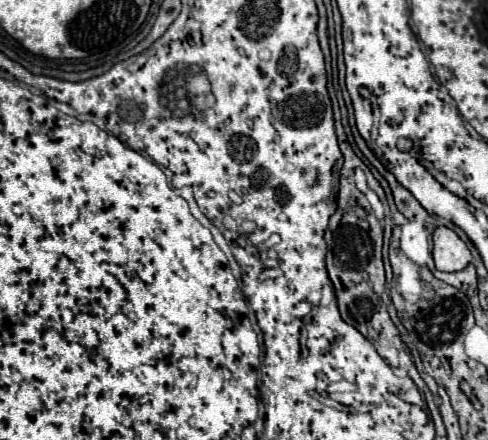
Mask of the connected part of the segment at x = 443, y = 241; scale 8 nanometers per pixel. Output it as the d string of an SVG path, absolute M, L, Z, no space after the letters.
M438 227L434 231L432 255L440 271L462 271L472 261L468 245L448 227Z

